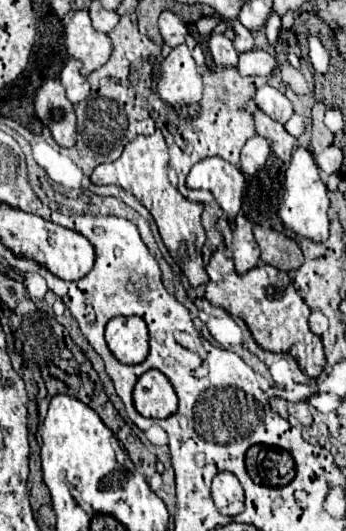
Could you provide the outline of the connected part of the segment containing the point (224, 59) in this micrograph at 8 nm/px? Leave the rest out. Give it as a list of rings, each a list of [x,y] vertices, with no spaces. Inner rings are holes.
[[[211,34],[207,38],[207,46],[209,46],[211,58],[215,64],[237,66],[237,52],[235,52],[233,42],[229,38],[225,38],[223,34]]]

